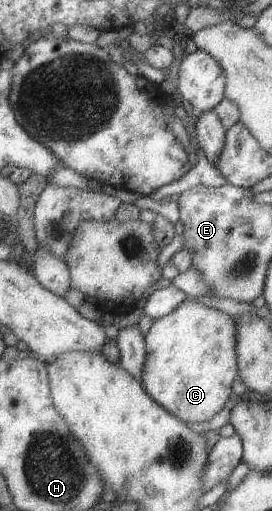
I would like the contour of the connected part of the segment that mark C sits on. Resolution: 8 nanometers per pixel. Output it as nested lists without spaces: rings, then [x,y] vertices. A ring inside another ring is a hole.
[[[186,297],[171,313],[154,319],[144,335],[145,361],[140,375],[142,386],[153,401],[182,422],[207,423],[215,413],[223,409],[225,401],[233,394],[231,383],[235,375],[238,375],[235,336],[232,316]]]

